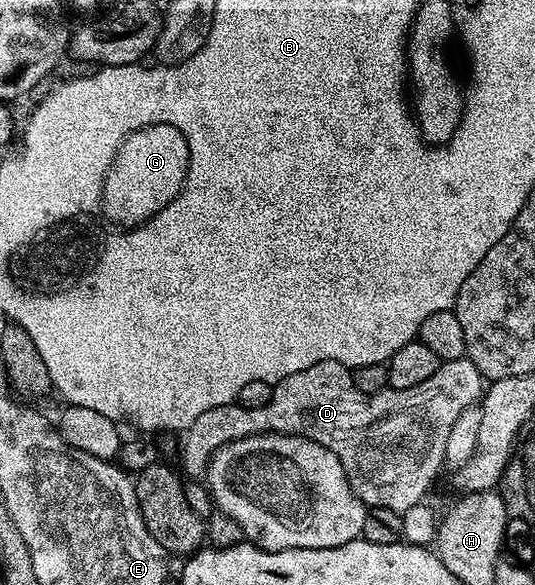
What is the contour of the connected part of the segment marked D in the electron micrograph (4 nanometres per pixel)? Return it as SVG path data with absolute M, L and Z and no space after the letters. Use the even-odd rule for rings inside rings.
M469 359L442 361L437 374L425 378L421 386L409 390L397 390L386 387L383 391L367 396L357 386L353 386L351 369L336 360L317 362L309 370L289 374L289 378L279 381L271 390L271 400L260 408L240 408L238 403L226 408L217 408L214 412L201 414L182 433L183 449L179 460L183 463L182 471L188 476L206 477L207 467L211 465L215 452L229 442L246 436L256 436L262 432L280 432L286 436L304 436L306 440L325 446L341 462L347 471L347 481L360 500L368 508L388 508L402 514L409 506L420 503L431 488L431 483L439 476L439 467L443 468L446 458L446 443L449 432L461 412L467 407L478 405L485 395L483 375Z

